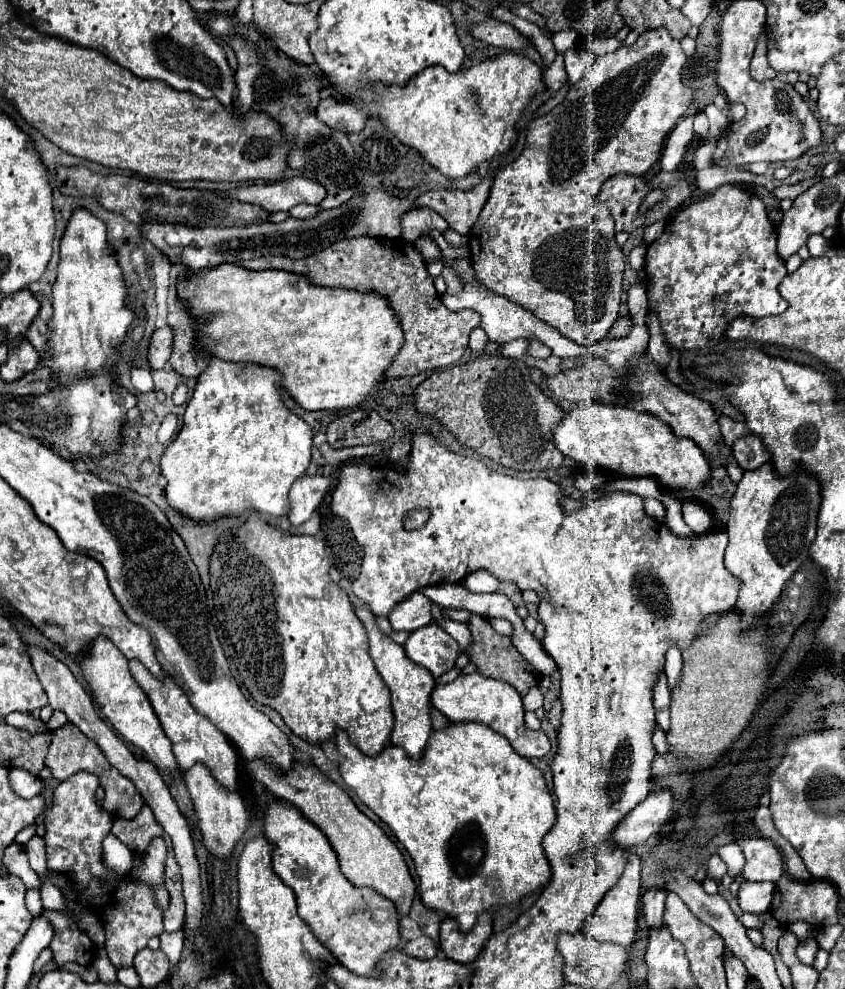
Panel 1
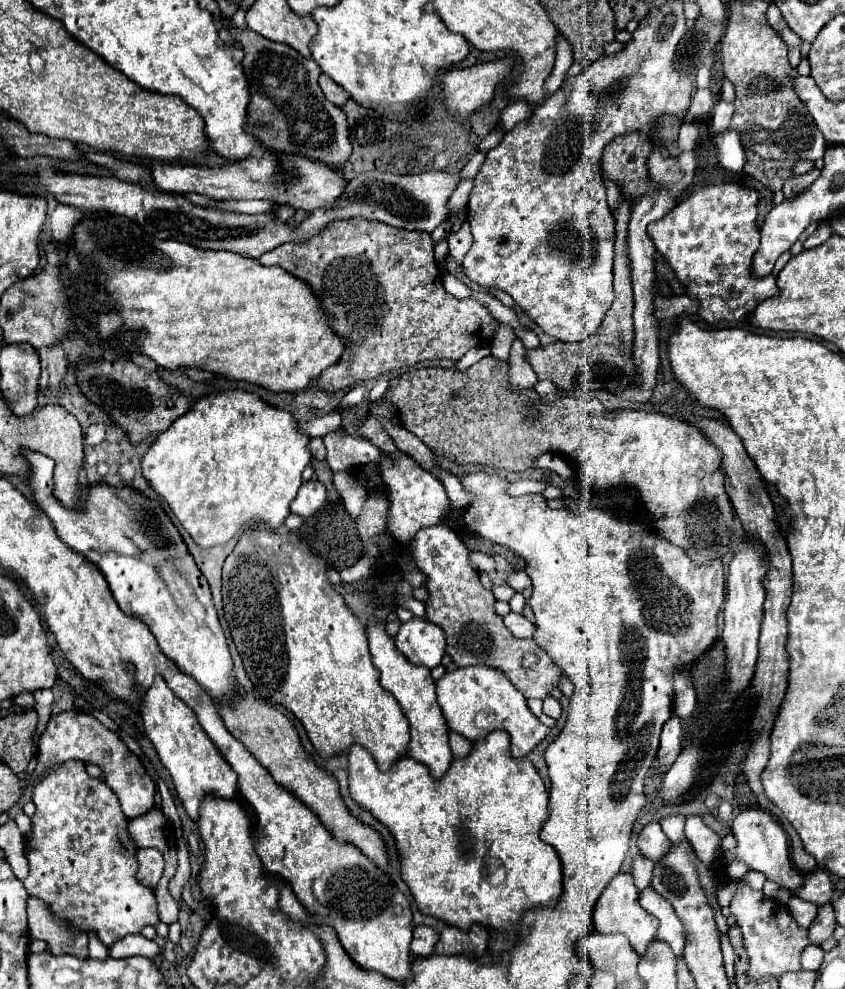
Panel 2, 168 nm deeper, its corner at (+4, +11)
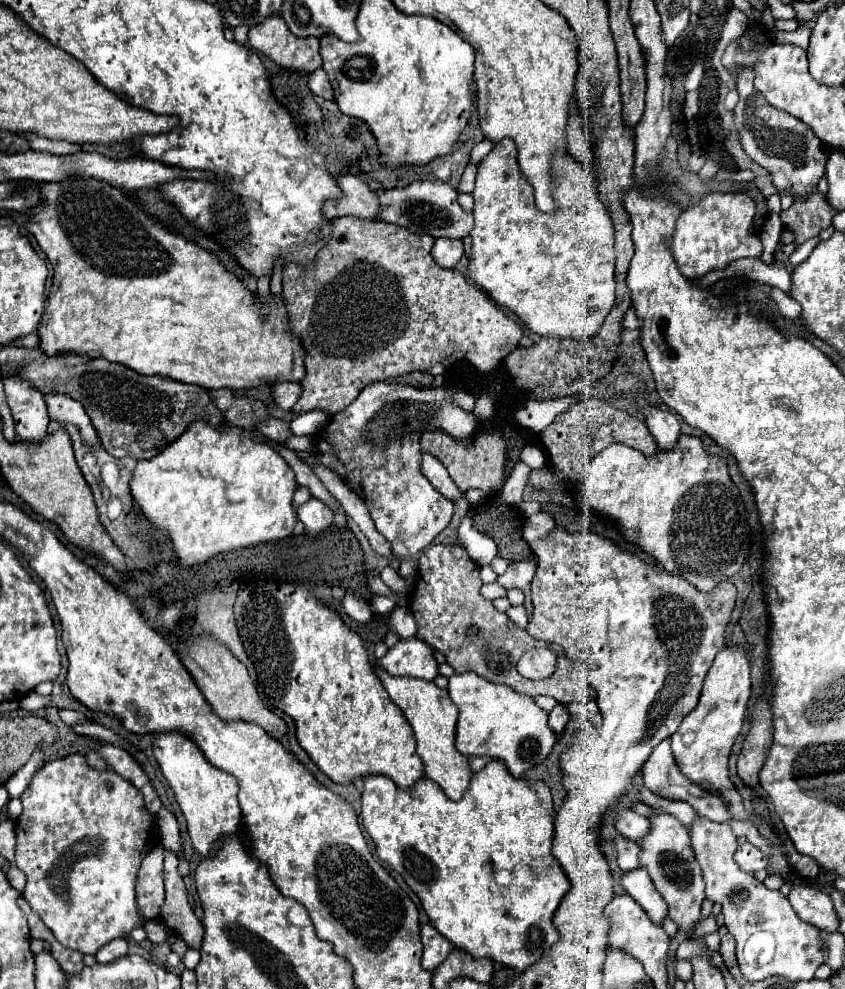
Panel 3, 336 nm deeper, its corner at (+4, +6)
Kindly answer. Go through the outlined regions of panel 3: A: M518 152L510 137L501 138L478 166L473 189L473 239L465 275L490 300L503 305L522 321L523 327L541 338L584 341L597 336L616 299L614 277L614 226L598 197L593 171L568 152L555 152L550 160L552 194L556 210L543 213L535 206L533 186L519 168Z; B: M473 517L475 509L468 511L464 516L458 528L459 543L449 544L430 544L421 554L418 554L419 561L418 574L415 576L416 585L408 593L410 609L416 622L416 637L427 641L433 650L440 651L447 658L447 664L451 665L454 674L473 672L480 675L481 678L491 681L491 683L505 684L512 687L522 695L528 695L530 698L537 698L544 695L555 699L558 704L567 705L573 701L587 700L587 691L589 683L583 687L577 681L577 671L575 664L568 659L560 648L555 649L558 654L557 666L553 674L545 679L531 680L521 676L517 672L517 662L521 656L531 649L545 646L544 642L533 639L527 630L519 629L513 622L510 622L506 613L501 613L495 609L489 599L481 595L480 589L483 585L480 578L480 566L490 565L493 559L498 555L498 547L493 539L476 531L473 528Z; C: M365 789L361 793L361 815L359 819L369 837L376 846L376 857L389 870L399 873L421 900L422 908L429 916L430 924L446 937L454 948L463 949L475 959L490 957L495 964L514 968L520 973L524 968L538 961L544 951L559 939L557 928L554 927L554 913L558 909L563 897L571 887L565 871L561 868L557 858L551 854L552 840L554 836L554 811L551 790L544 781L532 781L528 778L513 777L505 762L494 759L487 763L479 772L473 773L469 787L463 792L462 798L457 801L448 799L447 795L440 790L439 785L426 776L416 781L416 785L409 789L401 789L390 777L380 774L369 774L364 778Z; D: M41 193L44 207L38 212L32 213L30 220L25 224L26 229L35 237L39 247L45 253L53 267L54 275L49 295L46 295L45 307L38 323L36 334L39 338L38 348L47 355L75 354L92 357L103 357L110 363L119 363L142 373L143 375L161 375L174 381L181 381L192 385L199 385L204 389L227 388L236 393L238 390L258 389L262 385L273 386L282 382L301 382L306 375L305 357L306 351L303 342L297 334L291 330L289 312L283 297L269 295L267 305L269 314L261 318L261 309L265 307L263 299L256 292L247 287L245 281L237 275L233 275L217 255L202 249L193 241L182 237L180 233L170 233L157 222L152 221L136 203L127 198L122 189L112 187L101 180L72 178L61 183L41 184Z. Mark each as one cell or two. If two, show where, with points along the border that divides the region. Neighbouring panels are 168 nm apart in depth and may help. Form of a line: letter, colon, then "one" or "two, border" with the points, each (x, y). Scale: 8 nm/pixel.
A: one
B: two, border (459, 543), (469, 555), (480, 565)
C: one
D: one

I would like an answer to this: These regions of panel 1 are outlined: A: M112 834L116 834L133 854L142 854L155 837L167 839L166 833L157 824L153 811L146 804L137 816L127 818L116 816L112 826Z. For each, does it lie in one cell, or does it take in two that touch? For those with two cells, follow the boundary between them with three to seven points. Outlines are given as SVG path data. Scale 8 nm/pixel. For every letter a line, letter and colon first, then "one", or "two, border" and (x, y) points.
A: one

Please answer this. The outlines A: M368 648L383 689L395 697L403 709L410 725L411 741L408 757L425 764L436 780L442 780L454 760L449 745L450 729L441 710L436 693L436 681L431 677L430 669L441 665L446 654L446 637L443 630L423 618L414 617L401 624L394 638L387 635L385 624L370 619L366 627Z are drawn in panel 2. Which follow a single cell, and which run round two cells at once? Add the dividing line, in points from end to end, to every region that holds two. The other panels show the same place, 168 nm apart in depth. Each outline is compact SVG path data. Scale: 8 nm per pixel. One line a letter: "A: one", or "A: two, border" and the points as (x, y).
A: two, border (394, 638), (393, 645), (409, 661), (416, 665), (426, 666), (429, 669)

